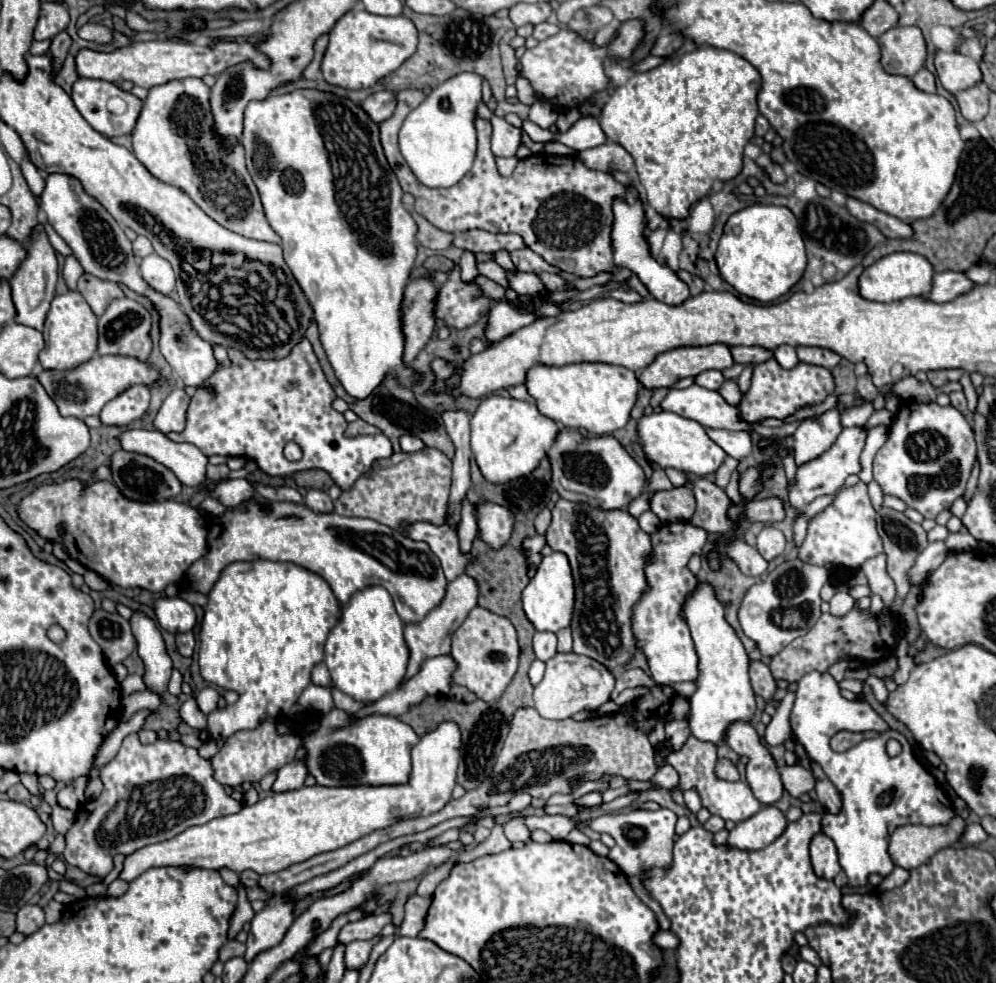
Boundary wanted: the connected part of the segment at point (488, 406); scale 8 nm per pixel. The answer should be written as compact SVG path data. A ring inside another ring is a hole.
M487 395L471 417L471 451L487 481L505 483L529 475L547 455L557 431L557 423L541 415L535 403L503 395Z

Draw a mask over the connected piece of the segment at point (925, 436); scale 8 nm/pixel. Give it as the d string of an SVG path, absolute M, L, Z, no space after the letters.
M905 401L899 407L895 421L889 429L887 443L875 455L873 477L875 477L875 481L879 483L879 487L883 489L885 495L899 497L909 507L917 509L925 519L935 519L943 509L949 509L955 499L963 497L973 461L975 461L973 429L971 429L971 425L969 425L969 421L965 419L963 413L959 413L951 405L941 407L937 403Z

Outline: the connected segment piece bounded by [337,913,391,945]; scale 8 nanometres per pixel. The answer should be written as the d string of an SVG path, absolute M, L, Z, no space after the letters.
M369 915L361 921L355 921L355 923L347 923L341 931L339 931L339 937L337 937L337 943L339 945L347 945L355 939L373 939L381 933L381 929L391 921L389 915Z

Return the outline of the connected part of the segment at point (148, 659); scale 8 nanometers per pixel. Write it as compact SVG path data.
M133 613L131 629L133 629L133 635L137 639L139 655L145 661L147 689L151 689L155 693L165 691L173 667L171 667L171 657L165 649L165 643L161 639L157 625L149 617Z

